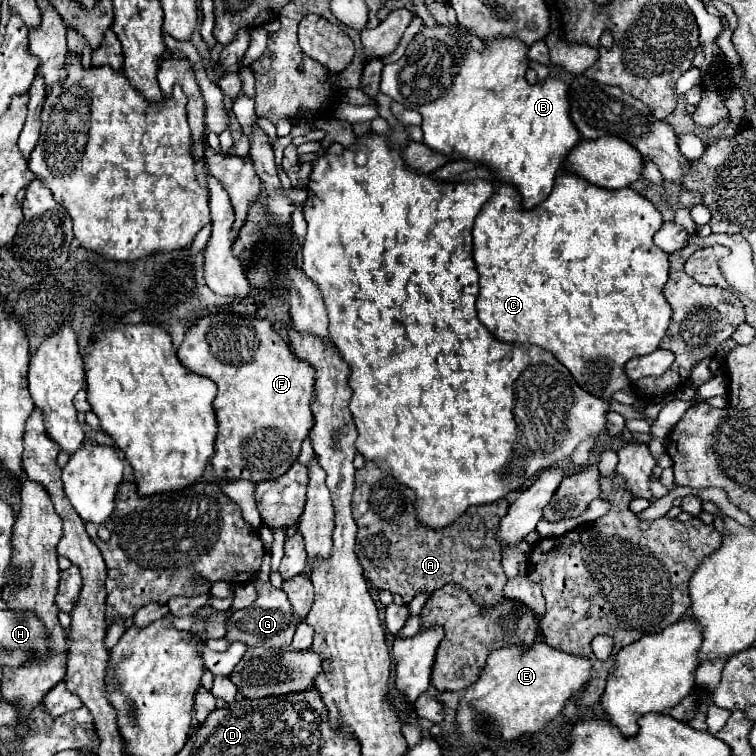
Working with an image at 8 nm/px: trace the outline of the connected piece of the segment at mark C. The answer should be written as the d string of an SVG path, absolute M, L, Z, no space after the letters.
M559 174L555 180L555 186L545 202L541 202L533 210L523 210L521 208L521 198L515 192L515 188L509 188L507 184L501 184L499 190L485 202L481 208L479 216L475 218L473 224L473 260L479 272L479 296L477 296L477 316L479 320L487 326L487 330L501 342L517 342L517 344L535 344L545 350L549 350L577 380L577 384L587 390L593 396L611 400L611 396L619 390L625 390L631 386L629 376L625 374L625 364L631 358L651 354L653 350L659 348L659 342L665 336L665 330L669 328L671 320L671 306L663 296L663 286L667 284L669 278L669 258L661 248L653 244L653 236L661 230L663 216L661 212L641 194L637 194L631 188L623 190L603 190L599 186L593 186L585 182L583 178L569 176L569 174Z

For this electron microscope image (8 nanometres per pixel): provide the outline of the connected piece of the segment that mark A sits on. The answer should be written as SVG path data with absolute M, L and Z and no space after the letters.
M373 462L357 470L353 492L353 518L359 528L355 552L363 566L365 580L377 590L399 594L405 604L417 594L431 594L445 584L461 586L481 608L499 604L507 578L501 568L501 548L495 540L495 532L509 504L501 500L473 506L451 526L429 530L417 522L413 498L415 494L407 486L381 472Z

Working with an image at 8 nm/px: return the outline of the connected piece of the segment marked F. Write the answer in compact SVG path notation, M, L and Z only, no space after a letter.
M223 312L217 314L217 316L207 316L185 332L185 340L179 346L177 356L179 356L179 362L189 372L211 378L217 384L217 390L219 390L215 400L213 400L213 408L215 408L217 422L219 422L219 432L217 432L217 440L215 440L215 454L211 458L215 474L221 480L249 480L249 482L265 482L265 480L273 480L273 478L279 478L281 474L285 474L291 468L291 464L299 458L301 442L309 434L309 430L313 428L313 414L311 414L311 408L309 408L311 398L313 398L313 368L307 362L295 358L295 354L289 350L289 346L283 342L283 338L271 328L271 322L261 320L261 318L241 318L237 314L223 314Z

